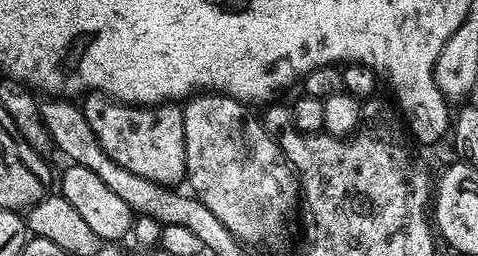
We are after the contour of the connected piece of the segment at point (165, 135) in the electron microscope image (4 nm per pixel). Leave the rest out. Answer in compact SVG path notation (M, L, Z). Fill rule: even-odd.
M100 93L86 94L84 99L83 112L99 145L123 169L164 185L177 185L173 183L186 178L185 113L176 102L134 105Z

